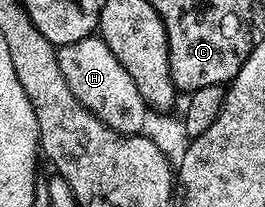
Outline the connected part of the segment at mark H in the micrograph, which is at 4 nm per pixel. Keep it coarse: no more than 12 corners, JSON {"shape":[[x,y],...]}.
{"shape":[[93,34],[57,47],[70,94],[115,132],[145,131],[146,105]]}

